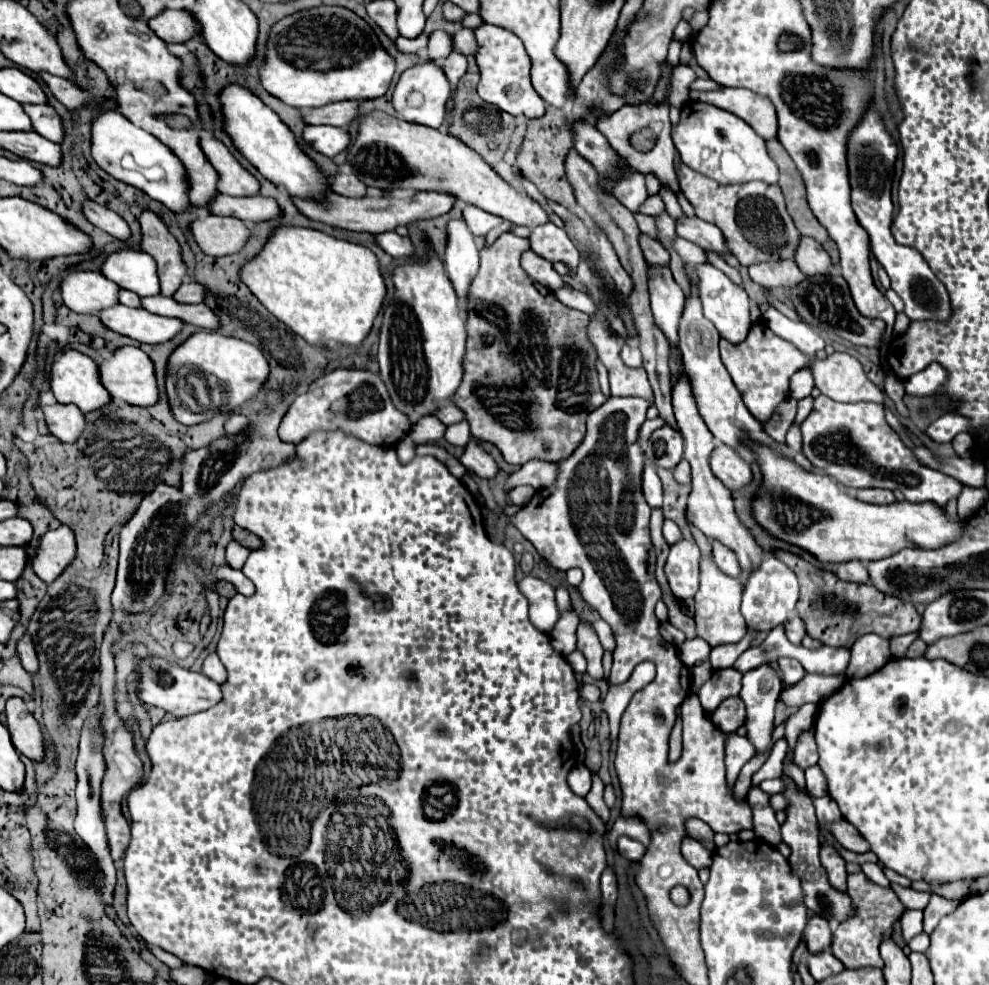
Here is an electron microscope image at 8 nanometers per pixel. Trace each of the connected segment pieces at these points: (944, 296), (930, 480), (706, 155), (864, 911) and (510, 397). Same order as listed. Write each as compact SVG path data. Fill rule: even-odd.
M868 109L858 123L858 127L850 133L848 139L848 169L850 169L850 185L852 185L852 207L858 217L858 223L866 229L870 235L870 249L876 255L878 263L886 269L892 289L902 297L904 301L904 313L912 321L948 321L952 307L946 287L936 279L936 275L930 271L928 263L920 257L920 253L912 247L898 245L890 233L892 223L892 175L894 175L894 161L896 161L898 149L894 139L886 133L880 117L874 113L874 109Z
M826 395L814 399L814 409L800 425L806 459L824 469L832 479L850 487L882 487L900 489L906 501L922 503L934 501L946 505L948 499L958 497L960 483L954 477L938 473L926 465L918 465L912 453L904 453L904 443L898 433L886 423L884 405L878 403L836 403Z
M688 101L680 111L680 121L676 129L672 131L672 139L676 149L680 151L682 163L686 163L690 169L718 181L720 185L738 185L738 183L750 183L750 181L764 181L764 183L778 183L778 167L774 165L774 159L770 153L766 153L766 141L754 133L754 129L736 117L730 111L724 111L720 107L714 107L710 103L700 101Z
M862 873L848 875L848 893L852 903L858 907L856 915L846 923L840 923L834 931L834 955L848 967L848 969L862 969L862 967L884 967L884 961L878 953L878 945L882 939L892 936L893 922L898 921L906 910L896 897L892 889L882 889L868 881Z
M502 233L490 247L484 247L480 251L480 271L478 275L474 277L472 285L470 285L470 291L468 291L468 343L466 343L466 363L464 363L464 379L462 379L462 385L460 389L456 391L454 395L454 403L466 413L466 421L470 423L470 431L472 431L472 437L476 439L484 439L484 441L490 441L494 443L504 459L510 463L510 465L524 465L526 461L534 459L534 457L540 457L540 459L546 459L546 461L562 461L566 457L570 457L574 453L574 449L580 445L580 441L584 439L584 433L586 433L586 415L590 411L594 411L596 407L600 407L606 397L598 391L598 385L596 385L596 349L594 345L588 341L588 325L590 325L590 317L582 311L576 311L576 309L570 309L566 307L564 303L558 301L558 297L554 295L554 291L534 283L526 273L522 273L522 267L520 267L520 255L524 251L530 249L530 241L524 239L524 237L516 237L512 233ZM530 345L540 345L544 347L544 363L546 363L546 357L548 357L548 367L544 367L544 371L540 373L538 369L538 363L534 361L532 353L530 353Z

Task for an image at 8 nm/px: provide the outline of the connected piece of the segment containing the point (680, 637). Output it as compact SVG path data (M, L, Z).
M669 622L661 624L660 635L675 646L680 646L686 640L684 633Z

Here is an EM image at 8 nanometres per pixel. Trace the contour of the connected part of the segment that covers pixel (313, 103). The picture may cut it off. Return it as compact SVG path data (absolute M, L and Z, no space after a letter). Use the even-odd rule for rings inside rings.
M314 7L308 11L294 13L278 21L270 33L266 47L266 61L260 69L264 89L284 101L286 105L304 109L304 107L322 107L328 103L344 99L376 99L382 97L396 71L396 59L382 47L374 29L350 9L340 7Z

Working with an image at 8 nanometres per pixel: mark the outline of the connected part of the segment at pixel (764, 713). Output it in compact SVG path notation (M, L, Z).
M760 665L748 671L742 679L740 697L746 703L746 731L748 741L756 753L772 749L774 733L774 705L782 693L780 679L770 665Z

